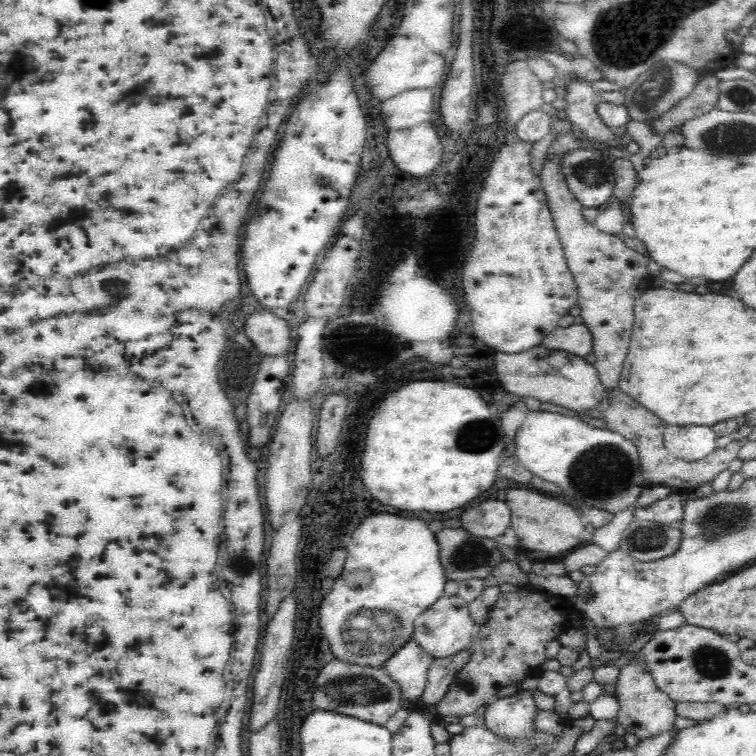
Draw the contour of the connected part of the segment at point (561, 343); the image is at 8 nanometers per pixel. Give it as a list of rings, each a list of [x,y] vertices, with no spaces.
[[[584,324],[558,327],[541,340],[548,348],[562,349],[566,352],[586,357],[593,352],[594,337],[592,331]]]

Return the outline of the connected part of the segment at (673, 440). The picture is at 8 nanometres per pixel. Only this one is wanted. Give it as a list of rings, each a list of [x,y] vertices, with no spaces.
[[[703,424],[666,425],[663,430],[665,447],[678,458],[696,461],[716,448],[716,434]]]

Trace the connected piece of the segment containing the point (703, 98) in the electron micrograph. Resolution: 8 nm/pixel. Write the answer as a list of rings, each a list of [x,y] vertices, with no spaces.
[[[715,74],[702,77],[686,98],[683,98],[665,115],[656,119],[655,126],[664,134],[679,123],[682,124],[688,119],[710,112],[710,110],[717,107],[721,84],[722,81]]]

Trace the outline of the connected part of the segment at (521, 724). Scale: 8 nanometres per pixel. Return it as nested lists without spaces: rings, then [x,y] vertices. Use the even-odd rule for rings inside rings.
[[[518,690],[506,697],[496,697],[486,705],[485,726],[502,737],[524,737],[534,727],[537,707],[530,691]]]

